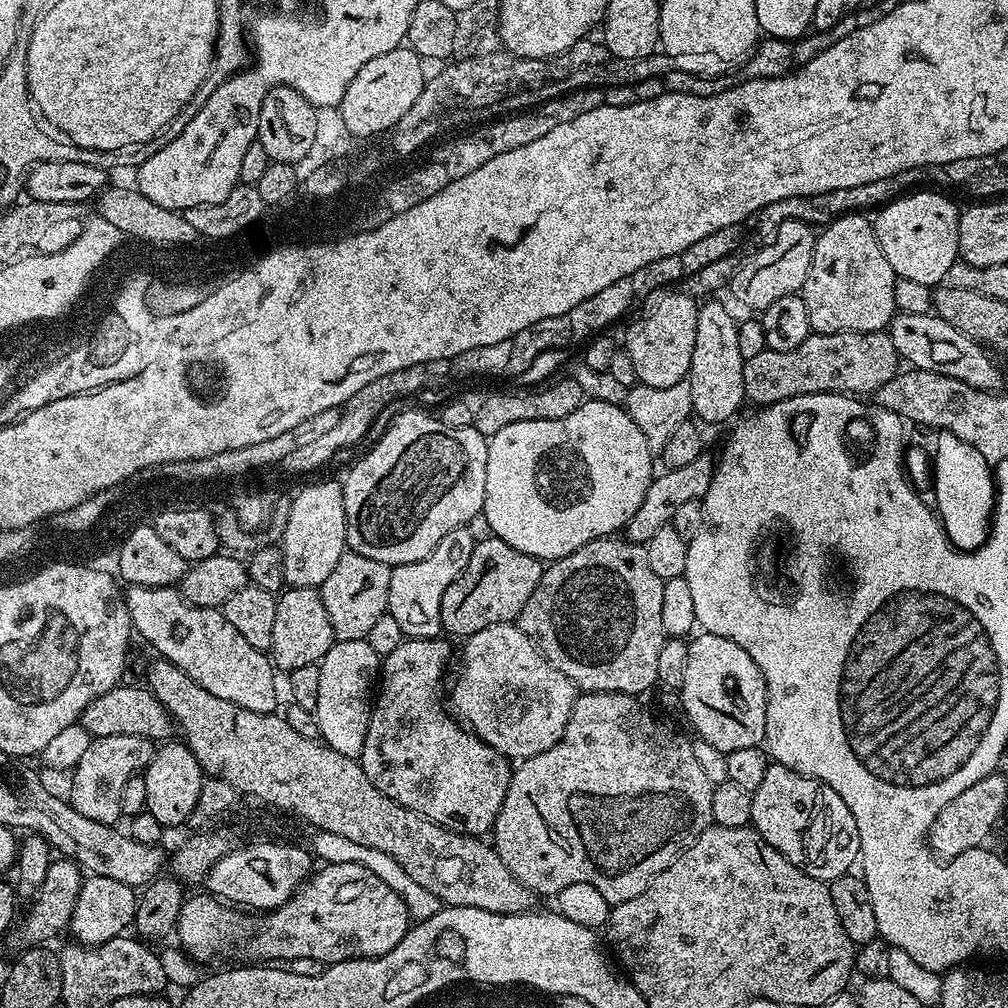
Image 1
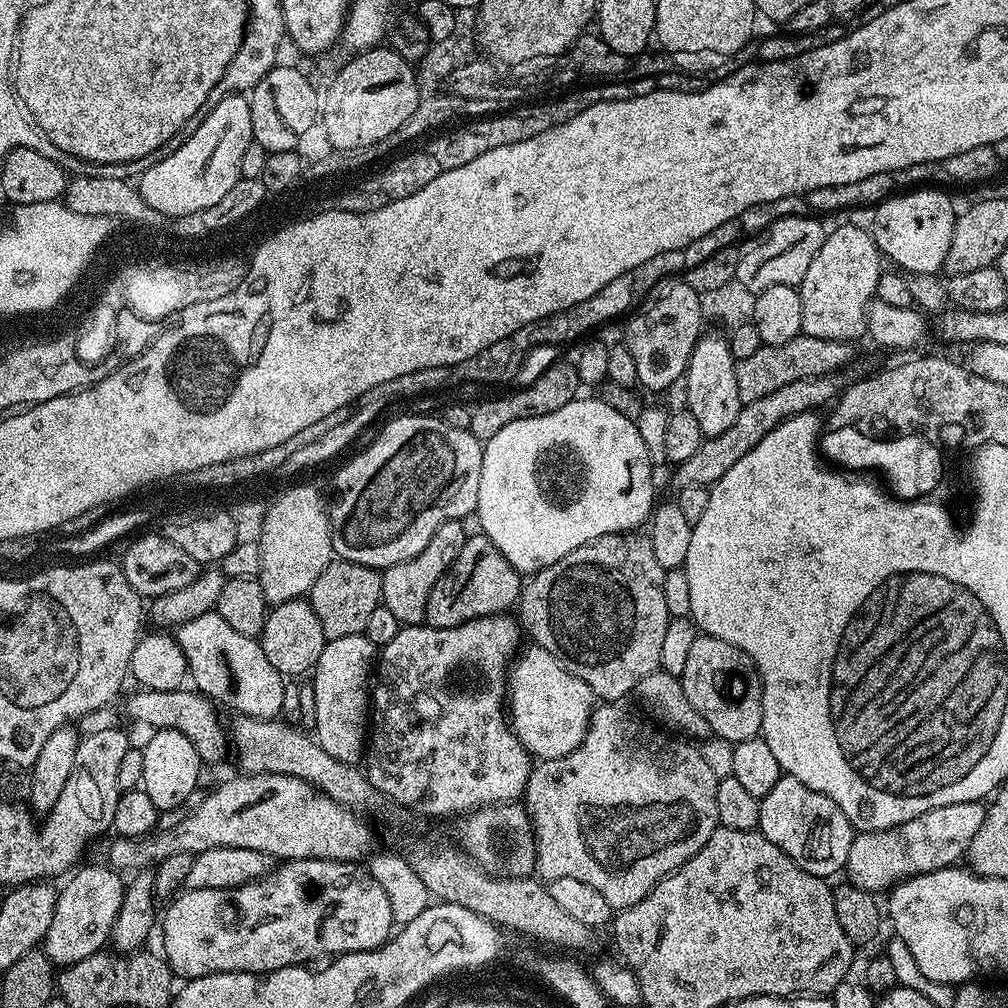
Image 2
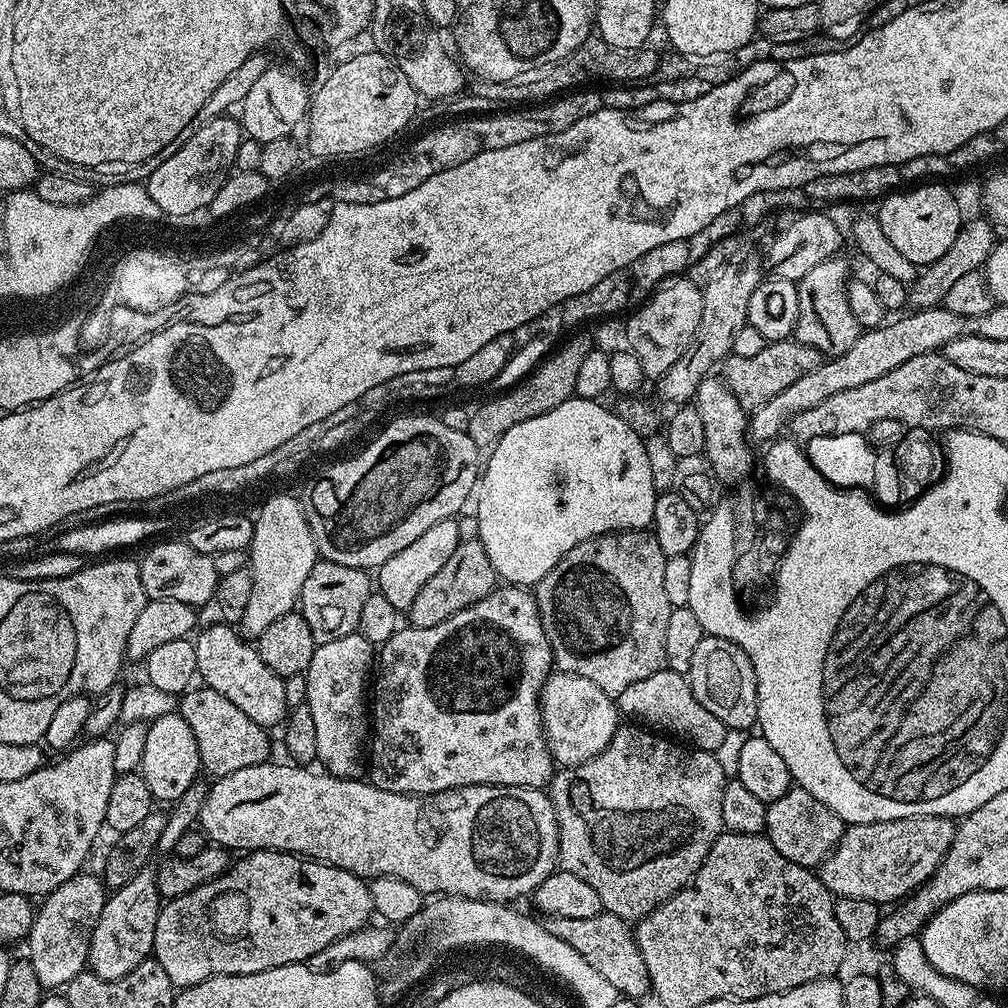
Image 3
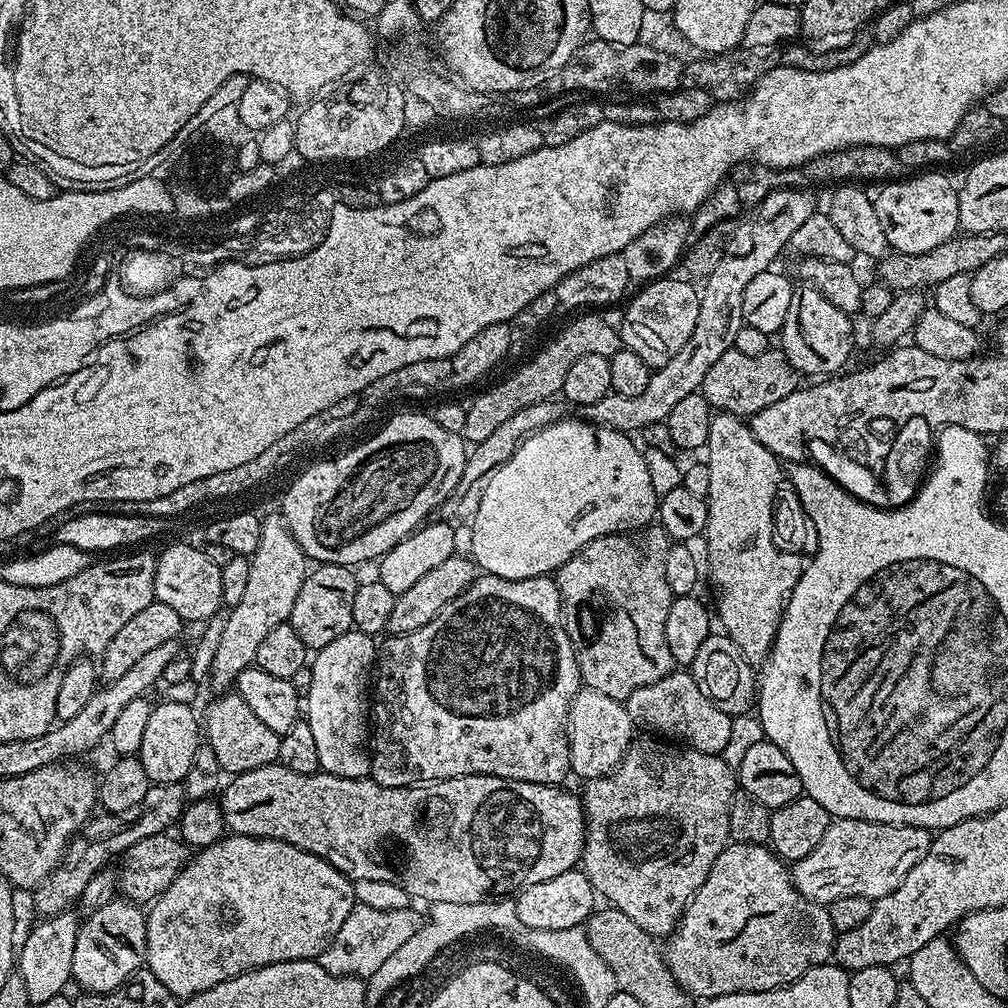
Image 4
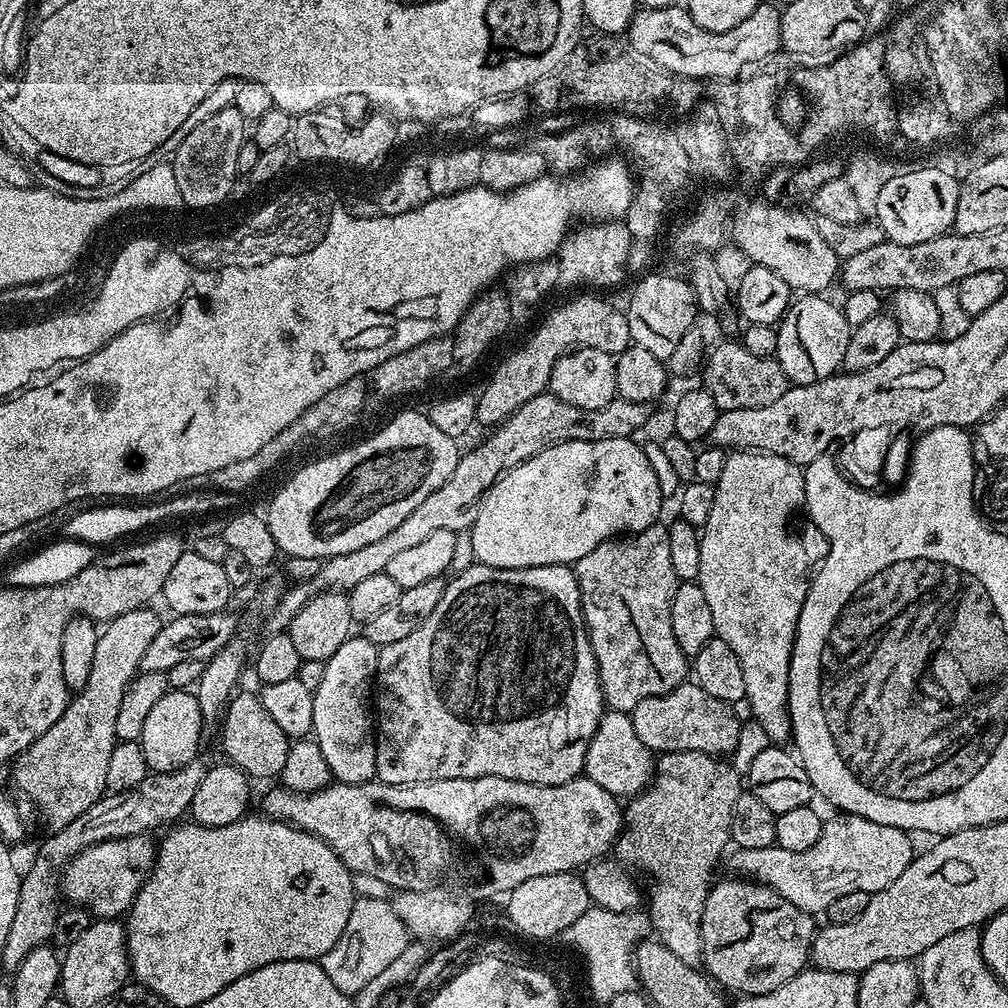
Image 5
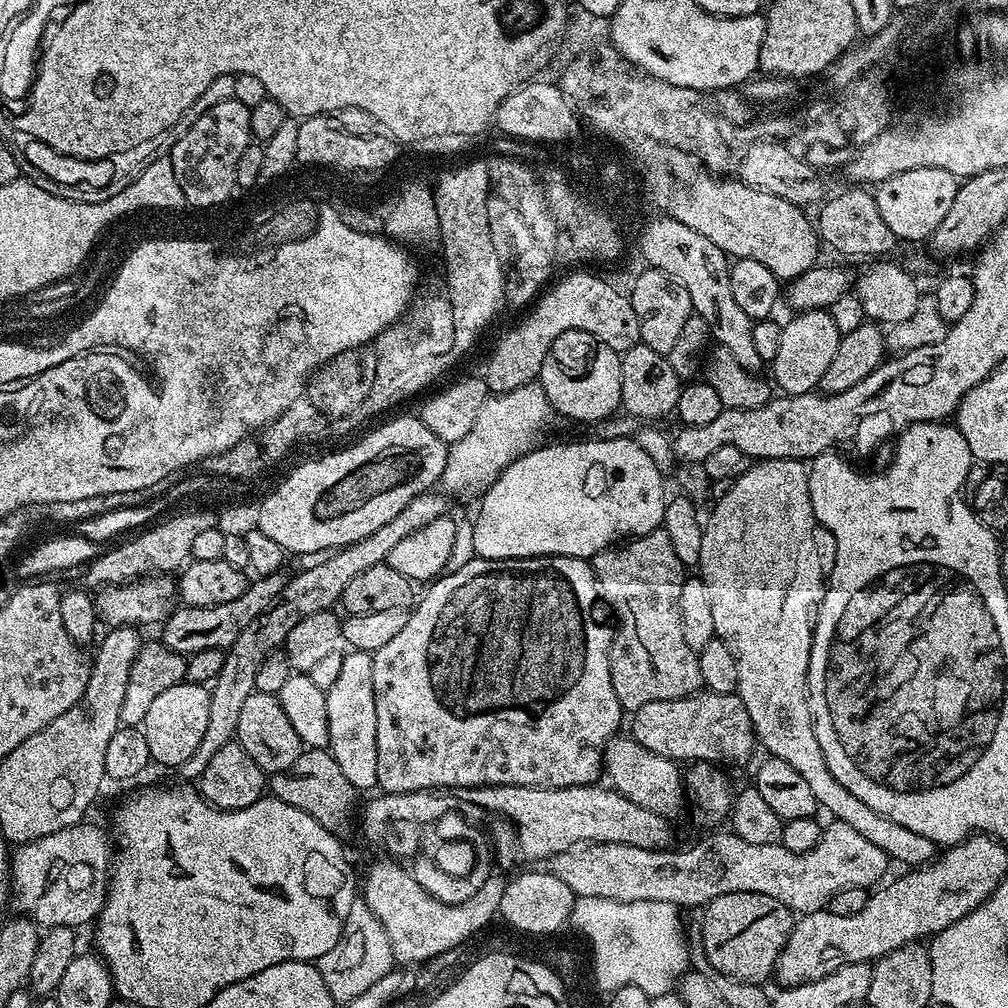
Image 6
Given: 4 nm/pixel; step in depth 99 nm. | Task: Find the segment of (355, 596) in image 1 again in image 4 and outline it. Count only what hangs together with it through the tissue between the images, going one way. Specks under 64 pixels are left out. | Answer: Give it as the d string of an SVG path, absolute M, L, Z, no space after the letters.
M320 564L305 575L302 590L298 590L298 599L294 602L290 623L294 630L298 630L298 638L302 638L309 650L330 646L334 638L353 631L354 594L358 577L352 572L355 571L343 564Z

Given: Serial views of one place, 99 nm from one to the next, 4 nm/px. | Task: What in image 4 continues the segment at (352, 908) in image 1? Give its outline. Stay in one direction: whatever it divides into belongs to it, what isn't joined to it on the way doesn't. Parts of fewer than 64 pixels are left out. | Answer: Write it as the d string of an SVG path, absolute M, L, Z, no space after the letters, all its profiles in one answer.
M225 835L223 840L199 849L180 871L178 878L174 878L174 882L170 882L168 889L156 897L147 909L145 922L146 967L154 974L154 978L158 978L158 982L162 982L162 986L166 986L166 990L170 990L170 994L174 994L177 998L187 998L194 994L202 994L202 990L210 990L210 986L218 986L218 982L226 982L244 972L253 972L255 968L287 960L316 960L326 950L326 946L330 946L330 942L334 942L334 934L338 934L338 930L342 930L342 922L346 922L350 910L357 904L352 886L353 881L343 876L335 866L298 846L290 846L281 840L258 838L257 836Z

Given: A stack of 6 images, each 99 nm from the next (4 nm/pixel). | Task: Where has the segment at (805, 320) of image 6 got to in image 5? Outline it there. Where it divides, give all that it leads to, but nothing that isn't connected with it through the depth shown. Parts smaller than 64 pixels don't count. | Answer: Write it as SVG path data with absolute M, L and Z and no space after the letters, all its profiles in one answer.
M804 294L793 299L788 313L780 319L776 329L778 350L774 359L782 366L789 385L813 384L837 375L844 367L846 346L852 327L846 322L839 303L831 304L820 294Z

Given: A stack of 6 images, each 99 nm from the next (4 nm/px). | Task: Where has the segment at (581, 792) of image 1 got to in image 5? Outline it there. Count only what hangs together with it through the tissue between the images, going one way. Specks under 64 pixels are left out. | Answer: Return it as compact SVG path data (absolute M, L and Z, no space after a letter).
M698 750L663 753L655 761L651 784L627 801L623 809L624 826L614 845L615 859L625 869L636 874L641 872L652 879L648 888L646 884L646 920L651 931L652 928L656 931L653 932L655 939L691 968L700 968L702 964L702 910L714 880L712 870L720 860L720 851L729 847L732 838L730 818L734 814L734 802L738 802L742 791L741 773L739 776L728 762L727 759L702 754Z

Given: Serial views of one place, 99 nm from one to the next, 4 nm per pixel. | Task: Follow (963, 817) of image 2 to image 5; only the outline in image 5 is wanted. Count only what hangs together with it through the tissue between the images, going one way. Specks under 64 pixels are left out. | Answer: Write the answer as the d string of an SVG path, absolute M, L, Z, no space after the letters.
M840 812L832 815L836 816L824 820L822 834L818 834L818 842L814 842L810 850L786 850L779 846L762 850L736 848L728 864L737 877L764 884L782 894L786 902L794 902L798 910L813 914L827 913L834 898L854 894L854 890L869 894L881 892L906 870L906 866L910 866L914 849L909 833L894 826L870 822L870 818L858 814Z

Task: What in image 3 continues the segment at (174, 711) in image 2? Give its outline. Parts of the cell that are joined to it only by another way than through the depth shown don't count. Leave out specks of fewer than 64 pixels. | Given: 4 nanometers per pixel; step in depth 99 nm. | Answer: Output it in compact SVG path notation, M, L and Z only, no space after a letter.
M192 686L188 688L178 700L178 711L182 718L190 725L190 731L194 734L194 742L198 742L198 754L200 755L200 767L205 773L209 772L209 777L215 778L234 774L234 770L246 770L246 766L258 766L269 759L268 751L271 750L272 744L268 741L269 729L263 724L254 722L230 698L218 694L218 690L207 686Z

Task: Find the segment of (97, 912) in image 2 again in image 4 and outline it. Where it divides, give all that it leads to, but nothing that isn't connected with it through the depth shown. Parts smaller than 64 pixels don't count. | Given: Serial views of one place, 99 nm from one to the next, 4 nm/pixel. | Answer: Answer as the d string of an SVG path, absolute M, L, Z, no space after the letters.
M69 910L60 912L57 916L50 916L41 919L40 924L36 924L28 932L28 937L23 937L18 948L18 971L22 978L22 983L26 985L26 995L30 998L32 1005L38 1002L47 1002L49 998L61 995L65 991L64 987L69 986L72 980L71 966L73 965L74 944L78 939L81 921L75 911Z

